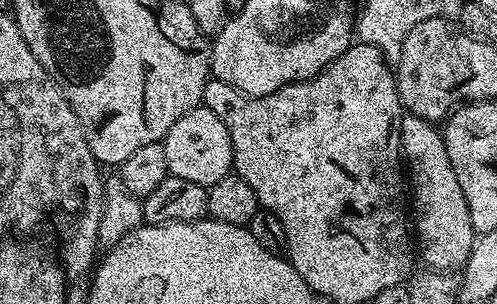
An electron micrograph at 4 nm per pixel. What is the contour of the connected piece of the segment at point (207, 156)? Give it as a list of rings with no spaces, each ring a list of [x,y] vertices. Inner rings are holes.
[[[197,107],[186,111],[186,115],[182,115],[174,127],[170,127],[162,144],[169,174],[178,179],[187,179],[207,187],[233,172],[230,131],[226,131],[226,123],[222,123],[222,119],[218,119],[218,115],[209,109]]]

